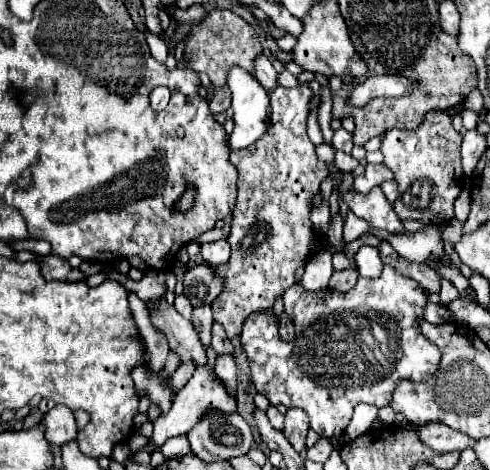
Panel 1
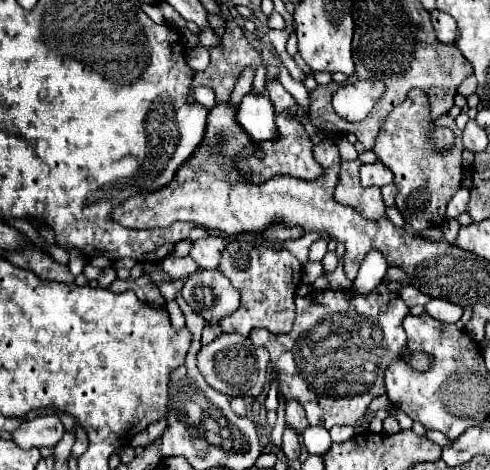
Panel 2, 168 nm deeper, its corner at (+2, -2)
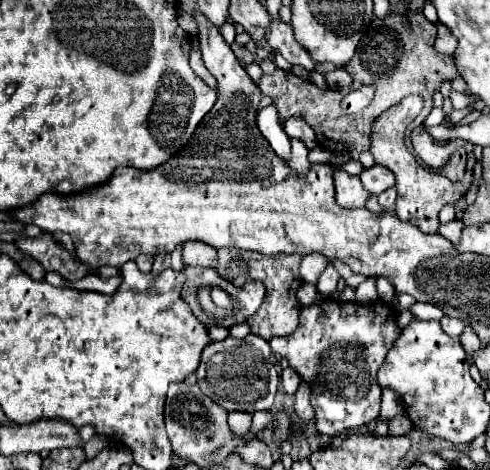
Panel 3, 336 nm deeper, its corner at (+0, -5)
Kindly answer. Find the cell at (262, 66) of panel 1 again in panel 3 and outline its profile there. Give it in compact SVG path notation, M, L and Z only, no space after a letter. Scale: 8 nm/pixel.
M293 116L285 122L285 132L289 134L289 138L297 138L301 140L309 150L313 150L317 146L315 140L315 132L307 126L307 122L301 116Z

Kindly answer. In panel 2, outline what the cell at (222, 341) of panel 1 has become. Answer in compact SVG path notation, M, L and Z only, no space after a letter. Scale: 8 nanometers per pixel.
M219 335L209 345L201 347L197 353L199 371L205 381L219 393L229 397L259 397L263 393L265 383L271 381L271 365L269 353L263 347L253 347L247 337L241 335Z

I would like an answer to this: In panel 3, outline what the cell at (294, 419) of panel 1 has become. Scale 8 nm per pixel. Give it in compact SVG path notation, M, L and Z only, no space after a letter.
M301 382L299 390L295 394L295 414L299 416L301 422L309 422L313 418L313 406L311 406L311 394L313 394L313 386L311 382Z

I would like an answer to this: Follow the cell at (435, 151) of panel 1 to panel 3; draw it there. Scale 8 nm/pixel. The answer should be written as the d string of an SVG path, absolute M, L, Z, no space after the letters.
M405 96L397 106L391 106L381 116L377 116L377 120L373 124L373 132L371 132L371 150L369 152L373 154L375 164L381 164L395 174L395 180L397 180L395 182L395 190L397 190L395 214L401 220L415 224L421 232L433 234L439 228L439 220L437 220L439 210L445 204L455 204L469 190L471 172L467 172L461 182L451 182L449 178L435 174L431 170L425 170L419 162L415 162L415 156L405 148L403 132L405 132L405 126L411 120L415 120L415 116L421 112L421 108L423 108L421 96Z

